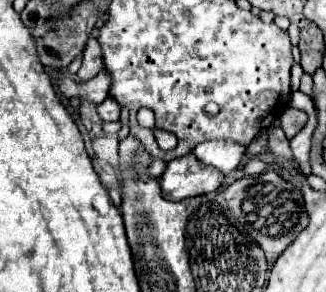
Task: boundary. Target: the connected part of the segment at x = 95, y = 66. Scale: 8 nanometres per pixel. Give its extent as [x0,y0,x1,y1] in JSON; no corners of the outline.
[77,36,103,78]

